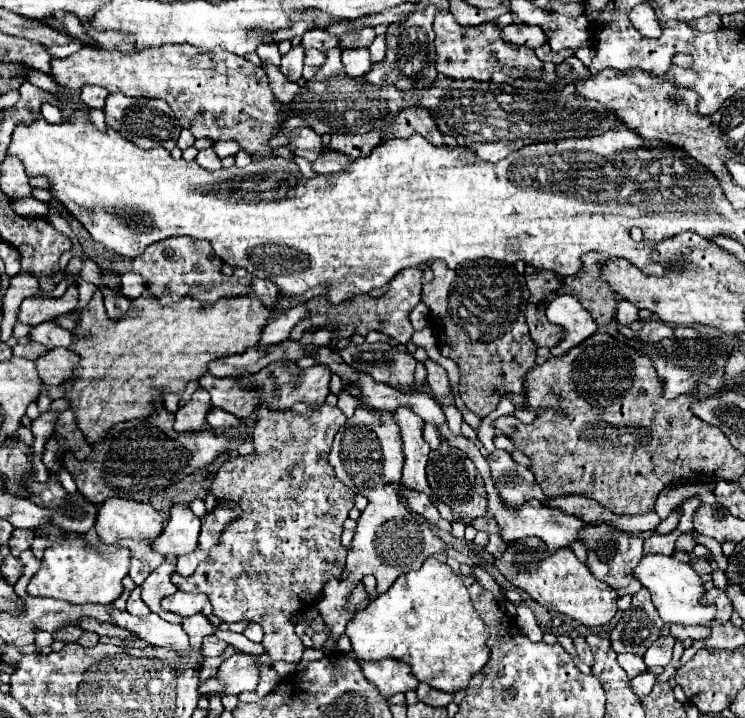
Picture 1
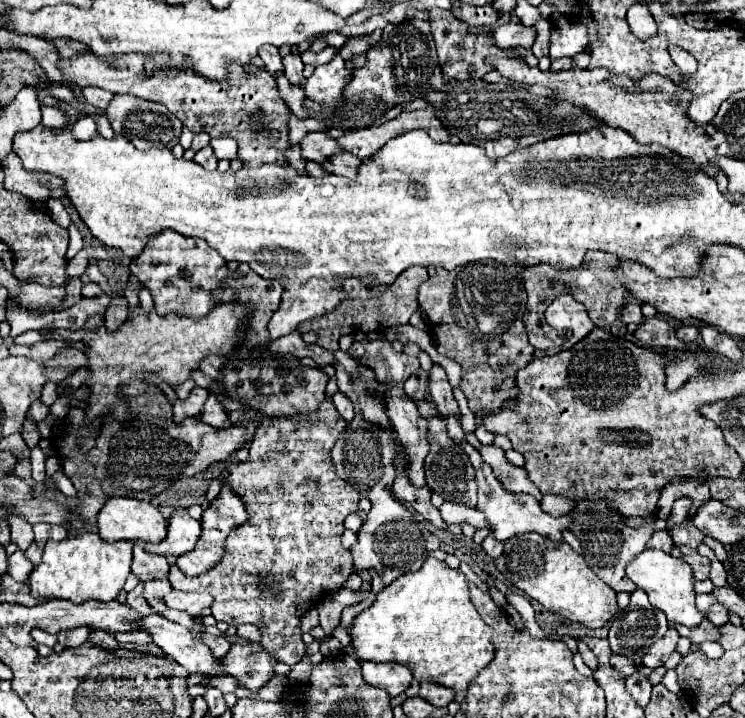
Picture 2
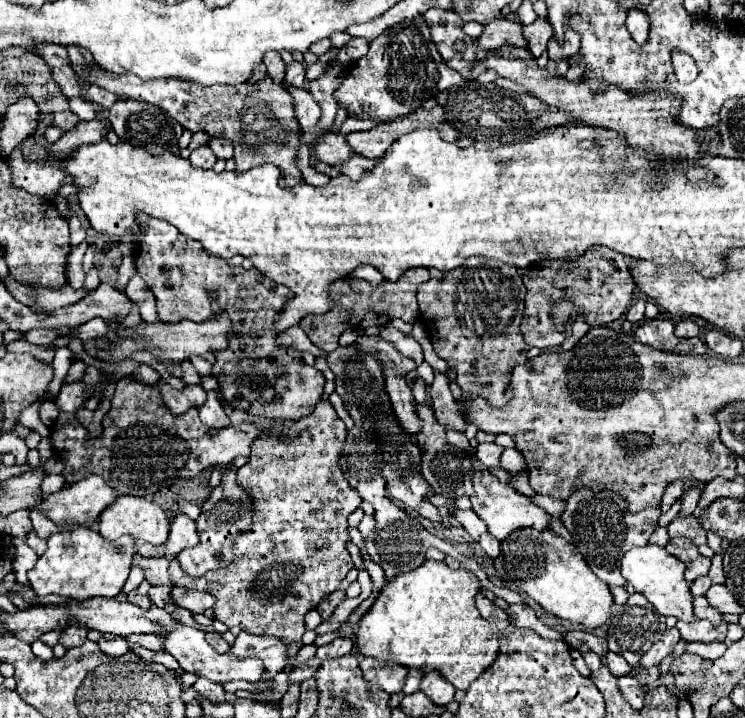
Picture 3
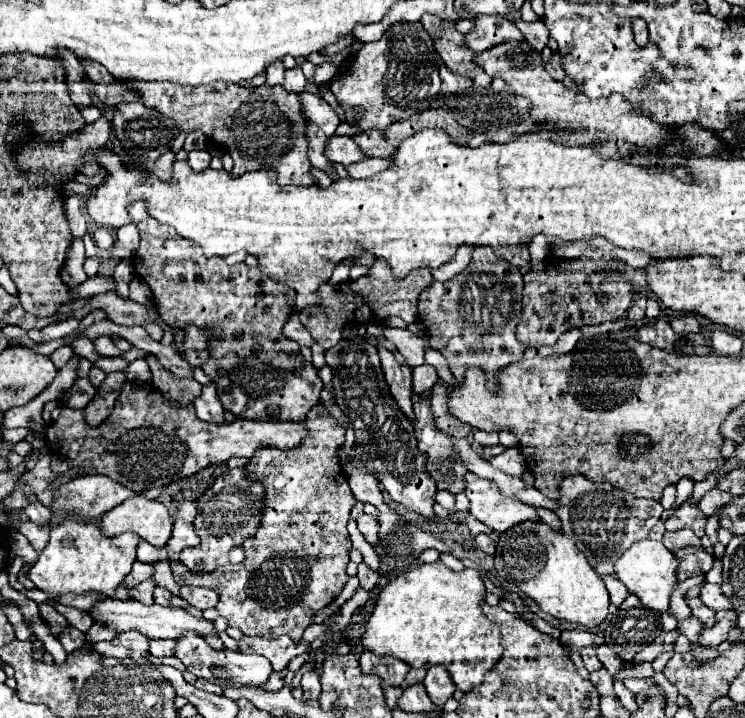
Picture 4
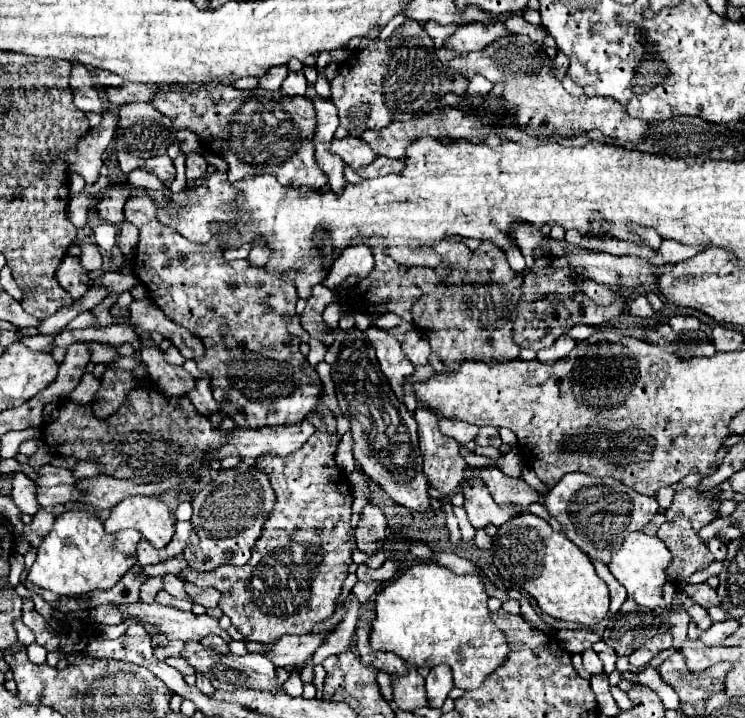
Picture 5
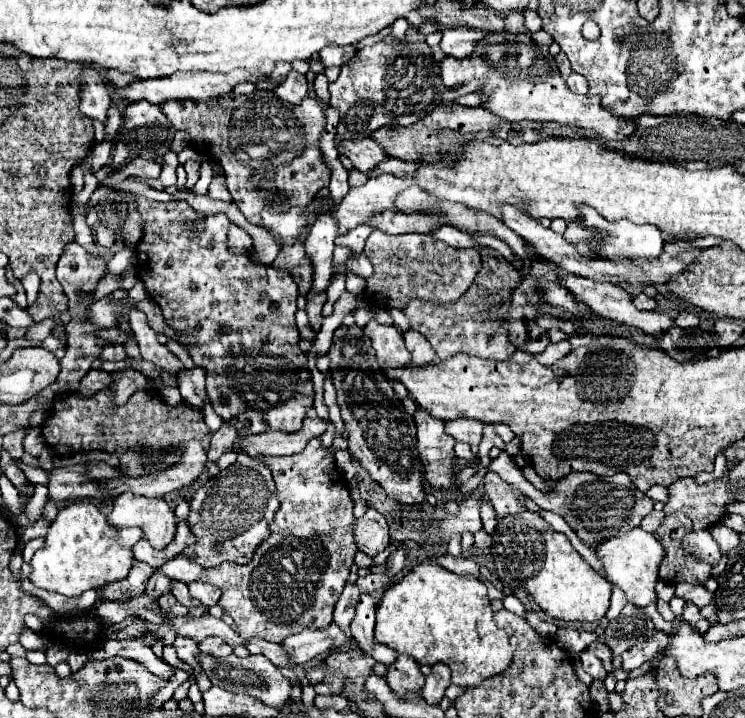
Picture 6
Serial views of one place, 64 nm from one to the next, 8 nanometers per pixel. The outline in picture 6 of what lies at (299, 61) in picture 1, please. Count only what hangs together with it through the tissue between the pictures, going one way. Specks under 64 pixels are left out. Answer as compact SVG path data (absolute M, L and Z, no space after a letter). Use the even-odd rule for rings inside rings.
M290 72L286 76L286 80L282 84L276 86L274 90L278 94L278 98L290 102L290 104L300 104L300 100L306 96L308 92L308 84L306 84L306 76L298 74L298 72Z

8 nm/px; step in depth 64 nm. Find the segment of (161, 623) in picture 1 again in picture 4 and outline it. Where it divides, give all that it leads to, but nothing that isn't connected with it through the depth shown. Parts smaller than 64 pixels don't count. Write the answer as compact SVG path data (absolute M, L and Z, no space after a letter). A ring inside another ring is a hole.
M184 632L180 640L176 640L174 656L186 666L188 672L192 672L198 678L204 678L208 682L214 682L218 686L228 688L230 684L248 684L248 686L260 686L268 680L272 674L272 666L268 660L260 654L242 654L242 652L232 652L232 650L222 650L216 652L210 648L202 636L196 636L196 632Z

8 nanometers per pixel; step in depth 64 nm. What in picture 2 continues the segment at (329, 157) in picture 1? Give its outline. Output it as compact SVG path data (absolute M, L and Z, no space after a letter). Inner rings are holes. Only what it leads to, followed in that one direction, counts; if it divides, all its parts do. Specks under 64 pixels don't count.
M340 152L336 156L330 156L322 168L330 174L336 176L346 176L346 178L356 178L356 168L360 166L360 160L356 156L352 156L350 152Z

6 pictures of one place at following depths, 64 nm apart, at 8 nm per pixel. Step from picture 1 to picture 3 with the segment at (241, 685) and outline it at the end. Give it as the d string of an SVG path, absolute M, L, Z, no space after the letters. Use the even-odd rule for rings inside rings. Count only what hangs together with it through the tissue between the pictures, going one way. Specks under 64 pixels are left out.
M240 632L230 652L232 656L240 656L240 660L244 658L262 660L266 672L262 680L274 678L274 674L286 666L286 646L280 640L274 640L272 636L254 636L248 632Z

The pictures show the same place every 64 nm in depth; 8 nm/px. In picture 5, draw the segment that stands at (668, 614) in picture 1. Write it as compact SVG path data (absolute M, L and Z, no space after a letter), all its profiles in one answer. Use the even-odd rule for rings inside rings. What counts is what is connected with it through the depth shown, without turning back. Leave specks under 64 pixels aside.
M632 532L630 536L626 536L624 544L614 552L608 568L614 574L614 578L626 588L630 598L634 598L640 606L656 610L656 608L666 606L664 596L662 596L662 588L668 582L666 568L668 568L670 560L672 560L672 554L664 546L662 540L658 540L656 536L648 536L644 532Z

